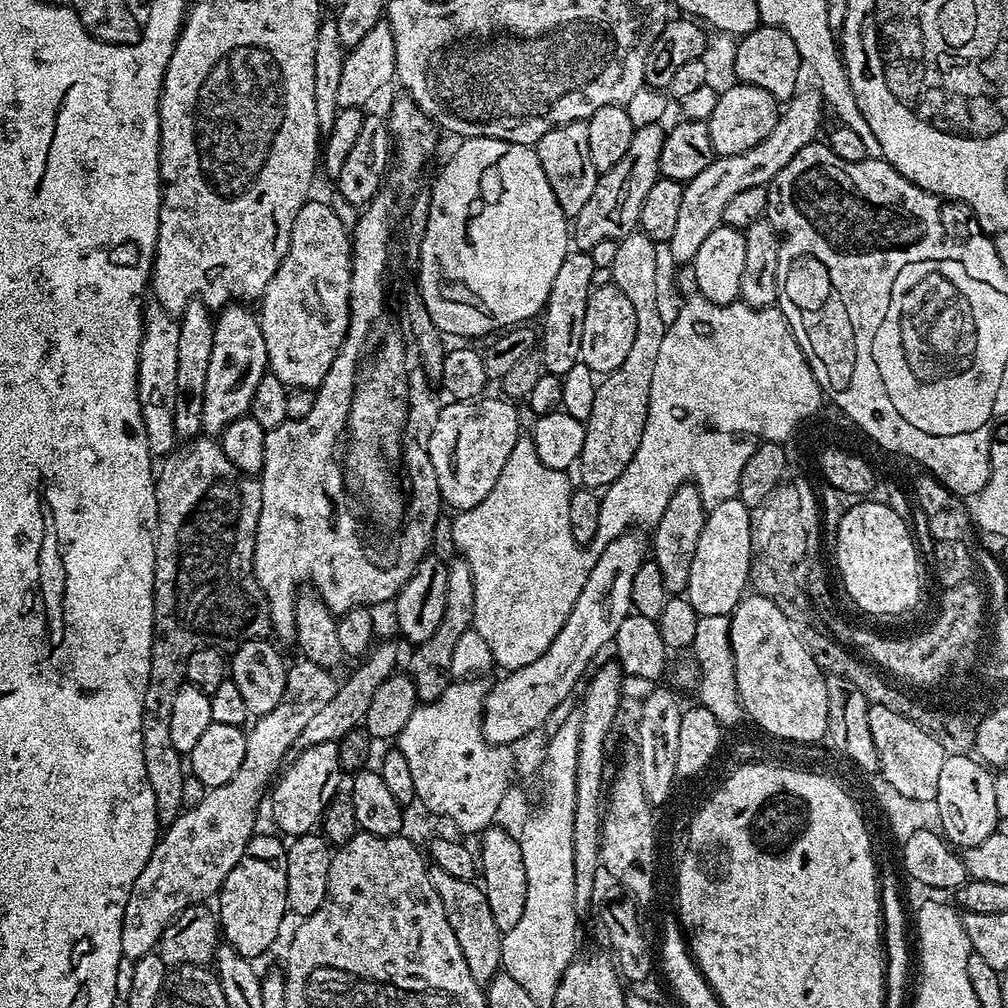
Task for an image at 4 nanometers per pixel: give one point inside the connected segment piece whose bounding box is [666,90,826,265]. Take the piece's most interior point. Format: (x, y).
(704, 198)

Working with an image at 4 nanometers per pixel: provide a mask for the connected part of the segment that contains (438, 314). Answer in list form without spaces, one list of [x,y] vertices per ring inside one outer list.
[[[469,136],[461,139],[456,153],[444,164],[436,185],[431,185],[430,216],[426,225],[426,236],[422,241],[418,281],[422,299],[430,312],[434,324],[445,337],[451,336],[484,336],[491,337],[501,330],[523,325],[531,316],[539,317],[550,294],[550,286],[554,286],[554,278],[558,274],[562,262],[570,251],[570,220],[564,215],[562,206],[558,206],[558,198],[554,198],[554,190],[550,190],[550,182],[546,182],[546,173],[542,170],[542,162],[538,162],[535,147],[527,144],[515,144],[498,138],[482,138]]]

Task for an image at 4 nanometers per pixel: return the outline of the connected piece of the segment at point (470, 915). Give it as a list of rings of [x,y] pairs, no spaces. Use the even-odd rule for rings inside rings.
[[[429,867],[430,882],[434,882],[434,890],[438,890],[438,898],[442,898],[442,910],[446,910],[446,918],[450,922],[450,930],[454,930],[454,938],[458,938],[458,946],[462,946],[462,958],[466,958],[466,967],[470,970],[470,978],[481,986],[487,986],[497,973],[501,971],[502,958],[501,932],[494,922],[494,914],[490,910],[490,902],[486,902],[486,894],[479,883],[454,878],[446,874],[446,870]]]

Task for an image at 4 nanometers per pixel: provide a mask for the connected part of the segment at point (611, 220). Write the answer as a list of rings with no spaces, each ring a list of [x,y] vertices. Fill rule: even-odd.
[[[659,123],[642,126],[630,138],[630,150],[622,154],[618,166],[599,173],[590,202],[574,218],[574,244],[581,252],[591,253],[592,248],[607,239],[620,241],[622,237],[637,231],[642,214],[642,202],[656,180],[661,179],[660,155],[665,129]]]

